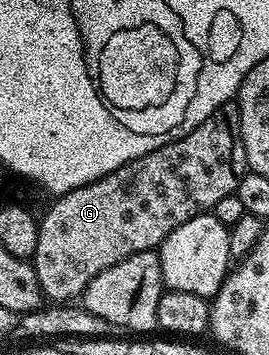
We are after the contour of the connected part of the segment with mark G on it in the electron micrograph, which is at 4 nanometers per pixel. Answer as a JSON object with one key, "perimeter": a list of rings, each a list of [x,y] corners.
{"perimeter":[[[231,100],[184,137],[110,171],[102,179],[59,194],[38,221],[34,268],[41,294],[52,303],[75,302],[94,275],[102,275],[106,267],[147,249],[159,250],[170,231],[199,213],[215,210],[221,199],[239,190],[247,172],[240,109]]]}

